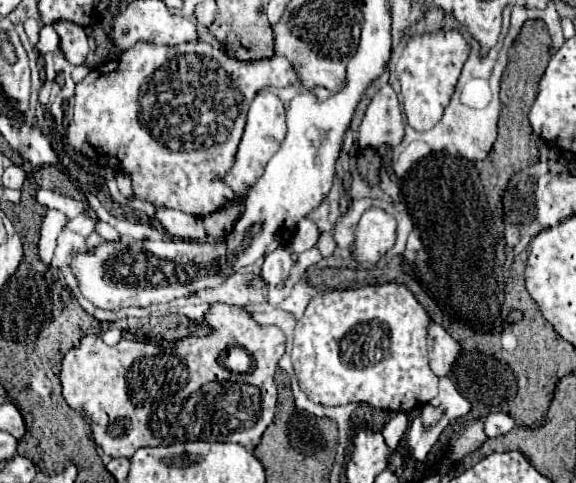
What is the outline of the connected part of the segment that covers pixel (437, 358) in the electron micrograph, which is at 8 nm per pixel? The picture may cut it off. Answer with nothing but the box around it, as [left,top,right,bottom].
[427,322,459,376]

